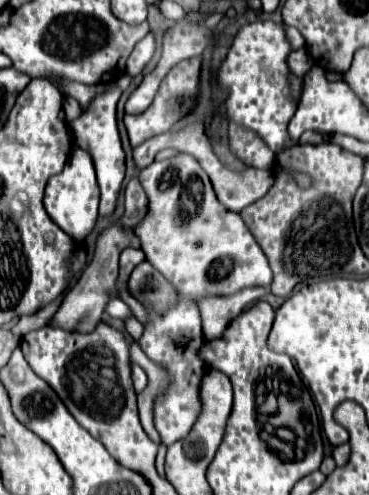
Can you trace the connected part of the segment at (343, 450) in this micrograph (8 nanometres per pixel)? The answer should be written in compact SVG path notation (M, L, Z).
M349 443L341 444L332 451L336 466L343 466L349 460Z

